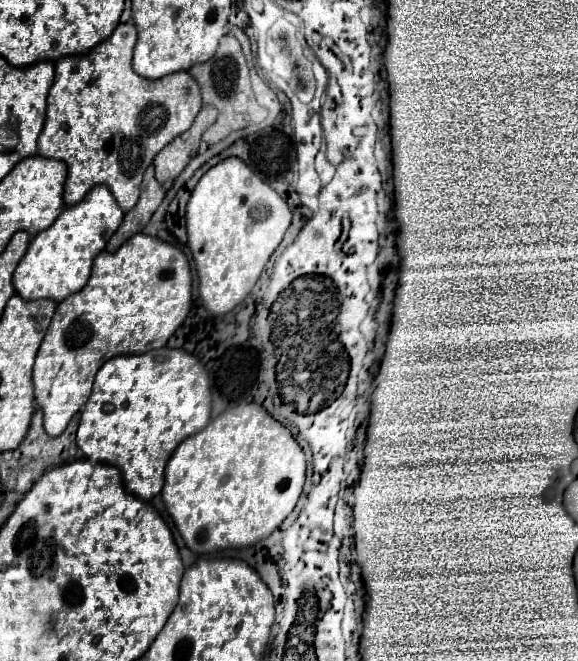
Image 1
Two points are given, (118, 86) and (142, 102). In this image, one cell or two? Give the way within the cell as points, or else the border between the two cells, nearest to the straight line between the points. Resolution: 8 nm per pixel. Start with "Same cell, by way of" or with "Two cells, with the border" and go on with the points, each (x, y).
Same cell, by way of (129, 91)

